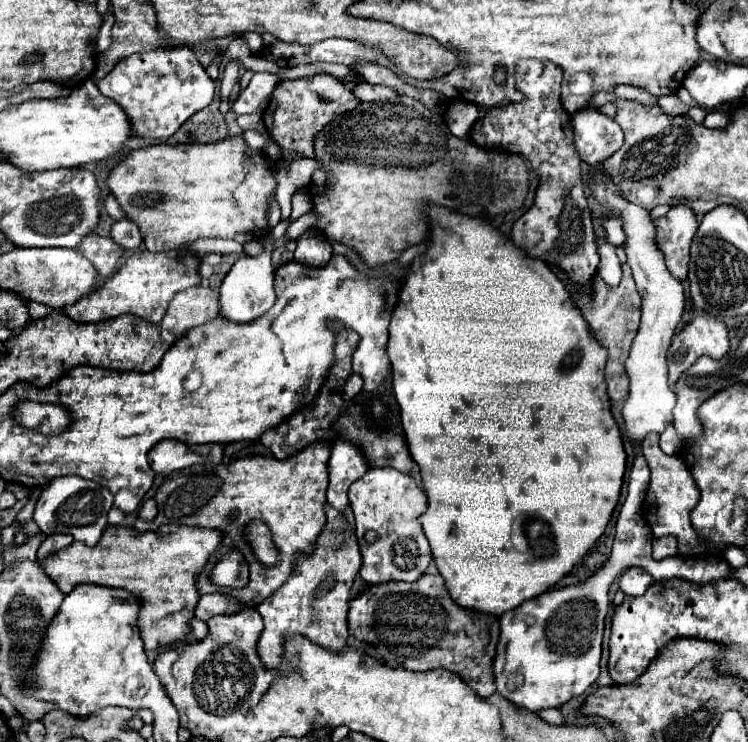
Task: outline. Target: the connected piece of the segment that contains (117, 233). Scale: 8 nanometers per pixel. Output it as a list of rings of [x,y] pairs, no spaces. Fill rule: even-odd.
[[[118,220],[116,226],[112,226],[110,238],[118,242],[126,250],[138,250],[142,248],[142,236],[138,232],[138,226],[130,220]]]

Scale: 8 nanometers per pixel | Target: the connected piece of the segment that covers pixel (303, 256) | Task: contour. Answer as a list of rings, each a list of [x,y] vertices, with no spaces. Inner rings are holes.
[[[306,230],[300,238],[298,238],[298,248],[294,252],[294,260],[312,268],[320,268],[326,266],[332,258],[332,246],[330,242],[320,236],[316,230]]]

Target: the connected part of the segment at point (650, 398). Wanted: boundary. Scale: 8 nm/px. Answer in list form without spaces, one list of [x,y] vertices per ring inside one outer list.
[[[592,174],[592,194],[598,202],[610,206],[614,214],[618,214],[624,220],[624,232],[628,236],[626,240],[626,254],[628,254],[628,266],[632,268],[636,288],[642,298],[642,320],[638,334],[632,342],[630,356],[626,358],[626,374],[630,378],[630,394],[622,408],[624,418],[624,434],[634,444],[634,450],[640,448],[642,440],[650,432],[664,432],[666,424],[672,422],[672,408],[676,404],[676,394],[668,384],[668,366],[666,366],[666,352],[670,348],[670,340],[674,336],[674,330],[682,318],[684,312],[684,288],[680,280],[672,278],[664,264],[664,256],[660,256],[660,248],[656,248],[656,240],[652,240],[654,224],[650,218],[650,212],[624,200],[620,196],[618,188],[608,180],[604,174]]]

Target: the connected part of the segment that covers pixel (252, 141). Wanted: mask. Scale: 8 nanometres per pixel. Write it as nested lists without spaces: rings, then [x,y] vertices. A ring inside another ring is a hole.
[[[265,129],[262,132],[248,130],[248,132],[244,132],[244,142],[246,142],[246,146],[250,149],[262,150],[273,140]]]

